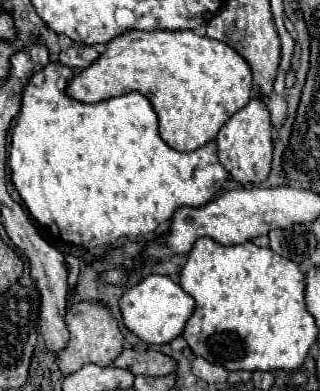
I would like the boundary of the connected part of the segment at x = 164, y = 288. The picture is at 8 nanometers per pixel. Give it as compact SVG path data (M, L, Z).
M150 274L144 280L140 280L136 286L128 288L122 294L118 306L124 318L124 326L134 336L138 336L142 342L148 342L148 344L168 344L172 338L182 334L184 324L194 310L194 298L188 296L168 276Z

